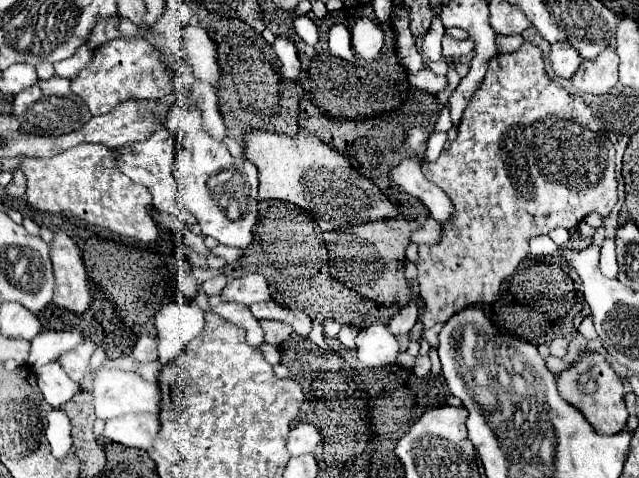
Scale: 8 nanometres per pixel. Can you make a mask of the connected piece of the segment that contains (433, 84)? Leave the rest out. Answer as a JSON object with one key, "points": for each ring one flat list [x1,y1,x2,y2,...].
{"points":[[423,67,423,69,417,71,417,73,409,73,409,75,407,75,407,81,409,81,413,87,419,87,419,89,425,89,425,91,434,94,444,90,448,85,445,76,438,76,435,75,435,73,431,73,427,67]]}

